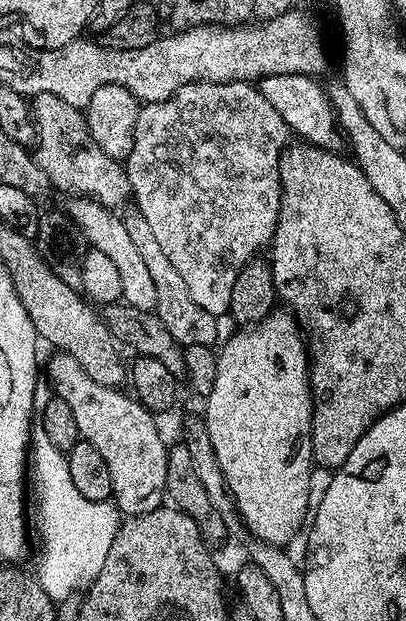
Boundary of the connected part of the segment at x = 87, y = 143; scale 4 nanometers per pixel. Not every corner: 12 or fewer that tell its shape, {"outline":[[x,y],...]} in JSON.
{"outline":[[32,101],[32,154],[55,190],[121,210],[123,162],[100,151],[83,110]]}

